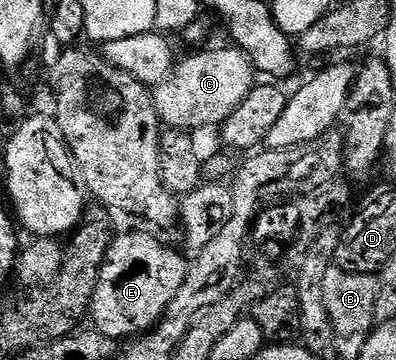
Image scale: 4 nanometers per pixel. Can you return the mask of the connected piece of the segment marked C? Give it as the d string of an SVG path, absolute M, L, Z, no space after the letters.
M233 45L202 51L175 62L166 78L153 88L159 120L170 129L222 125L256 86L256 68L245 53Z

